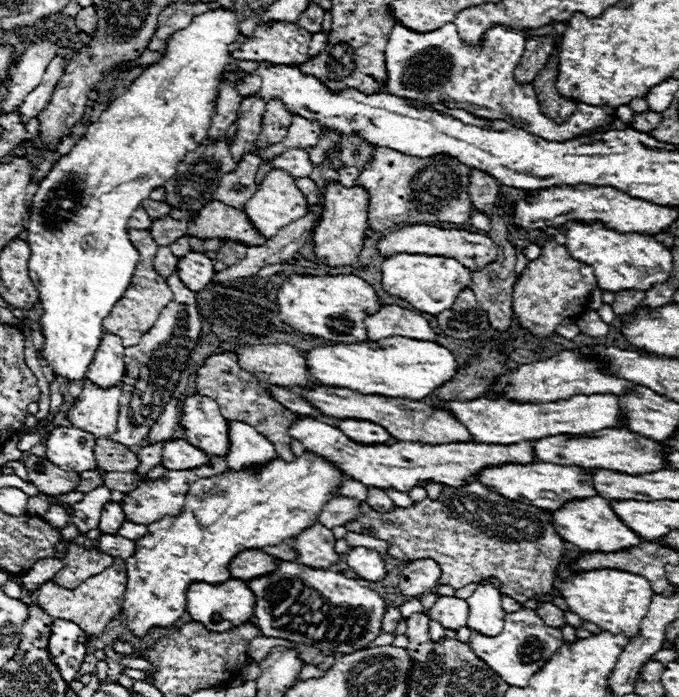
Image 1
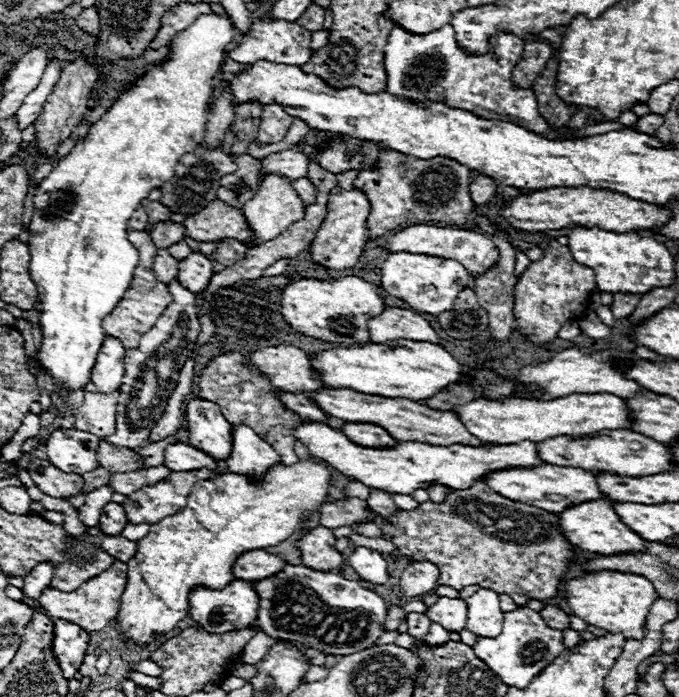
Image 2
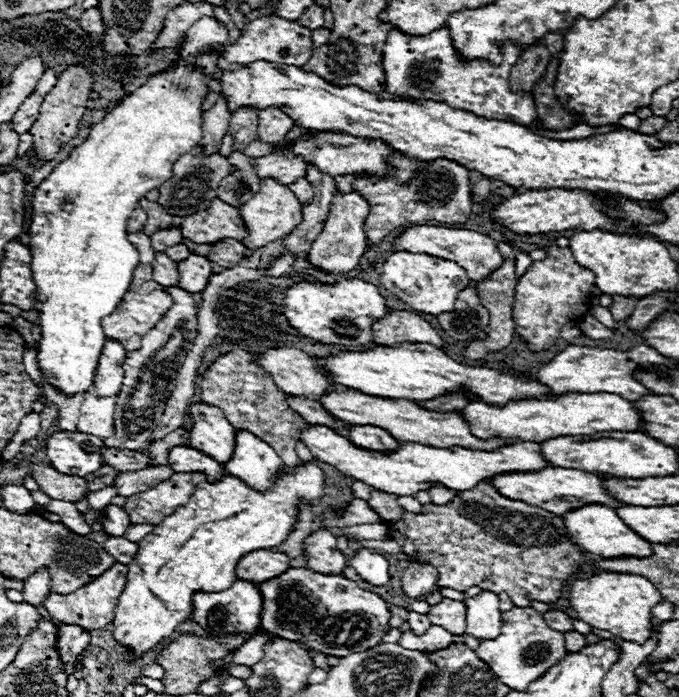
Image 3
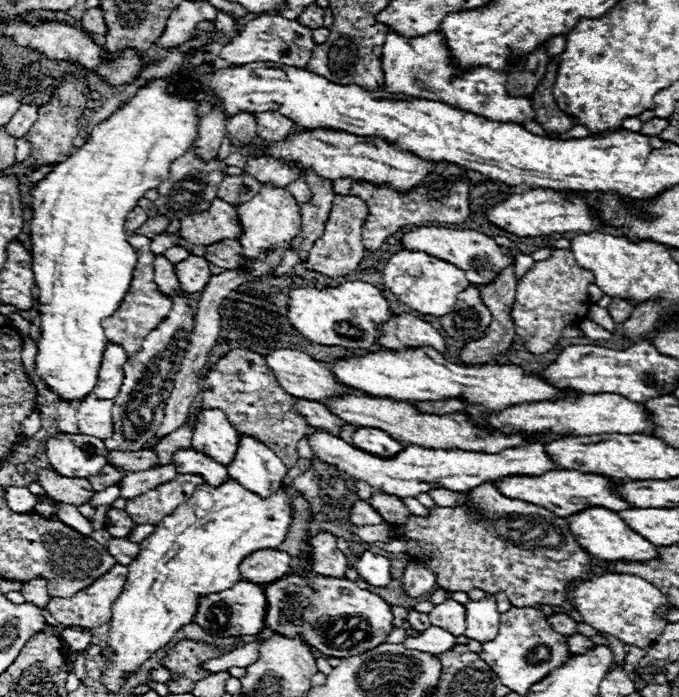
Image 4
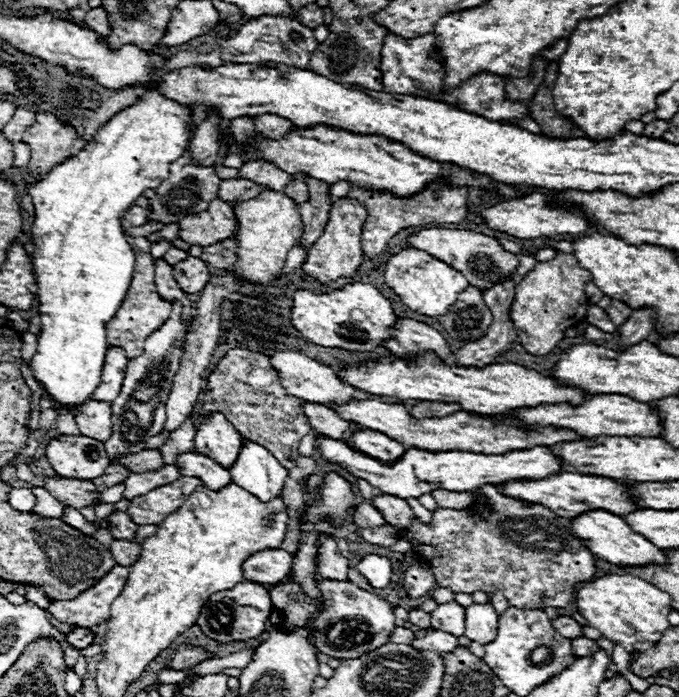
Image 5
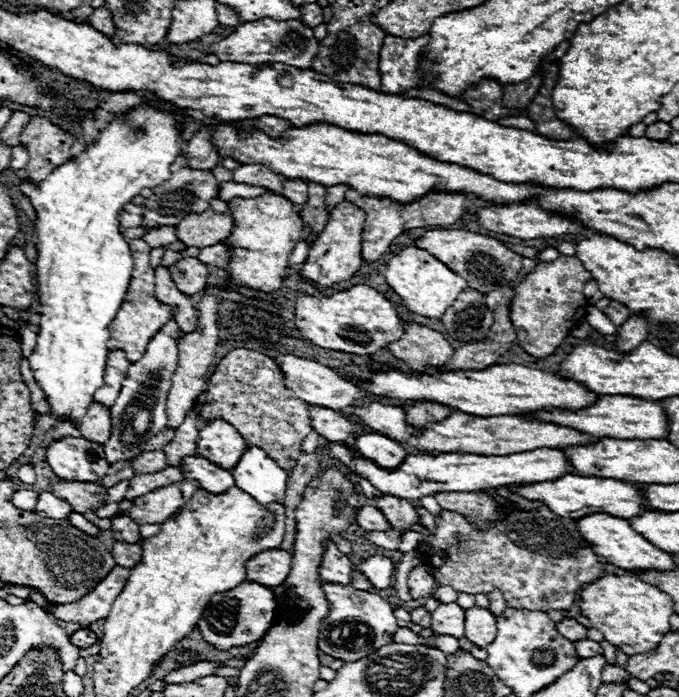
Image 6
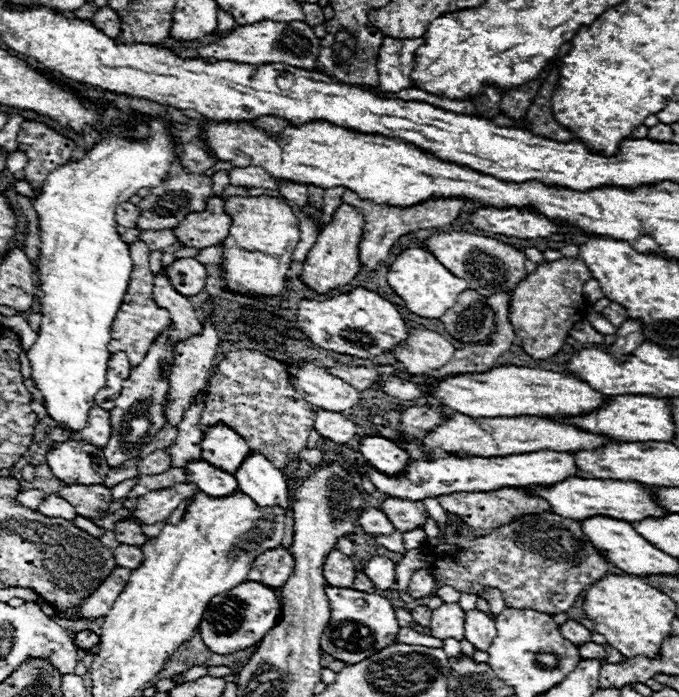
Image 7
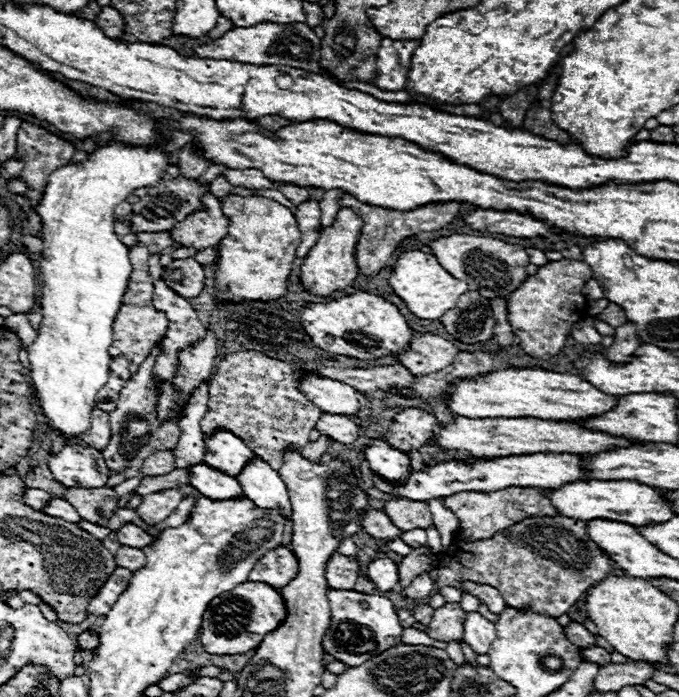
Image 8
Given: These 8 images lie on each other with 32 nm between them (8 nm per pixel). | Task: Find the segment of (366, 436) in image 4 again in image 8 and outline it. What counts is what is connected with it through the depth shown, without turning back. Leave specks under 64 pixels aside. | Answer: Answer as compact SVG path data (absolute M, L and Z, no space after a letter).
M374 438L364 448L364 458L376 474L384 474L384 478L408 478L410 458L402 450L392 448L386 440Z

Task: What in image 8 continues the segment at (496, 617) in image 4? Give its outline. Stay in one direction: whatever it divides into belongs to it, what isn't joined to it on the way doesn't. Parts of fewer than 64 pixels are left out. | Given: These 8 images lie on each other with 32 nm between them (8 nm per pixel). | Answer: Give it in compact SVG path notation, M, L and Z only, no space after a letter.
M468 612L464 620L464 642L470 644L470 648L476 654L488 654L492 642L496 638L494 622L486 620L480 612Z

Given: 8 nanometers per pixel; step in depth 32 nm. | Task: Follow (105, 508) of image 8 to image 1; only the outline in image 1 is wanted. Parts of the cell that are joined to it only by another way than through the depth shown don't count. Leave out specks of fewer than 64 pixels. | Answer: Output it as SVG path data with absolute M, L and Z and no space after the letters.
M26 454L24 466L26 466L30 482L44 494L74 492L74 486L78 486L78 482L80 482L78 474L66 472L66 470L54 466L52 462L48 462L46 458L40 458L34 454Z

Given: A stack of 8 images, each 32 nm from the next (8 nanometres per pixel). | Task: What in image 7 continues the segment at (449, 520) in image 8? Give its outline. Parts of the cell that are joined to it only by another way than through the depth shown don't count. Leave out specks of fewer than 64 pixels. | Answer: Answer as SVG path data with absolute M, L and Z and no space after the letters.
M424 498L424 500L422 500L422 504L426 506L426 510L430 512L430 516L432 516L438 524L446 522L446 512L444 512L444 508L436 502L436 498Z

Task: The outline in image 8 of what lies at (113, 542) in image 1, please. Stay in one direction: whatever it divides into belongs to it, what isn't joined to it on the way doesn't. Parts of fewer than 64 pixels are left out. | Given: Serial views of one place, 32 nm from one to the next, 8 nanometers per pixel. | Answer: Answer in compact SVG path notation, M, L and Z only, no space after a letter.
M120 546L118 550L116 550L116 554L114 554L114 558L116 558L116 564L120 566L120 568L128 568L128 570L138 570L138 568L142 568L144 566L144 552L142 550L138 550L138 548L132 548L132 546Z

